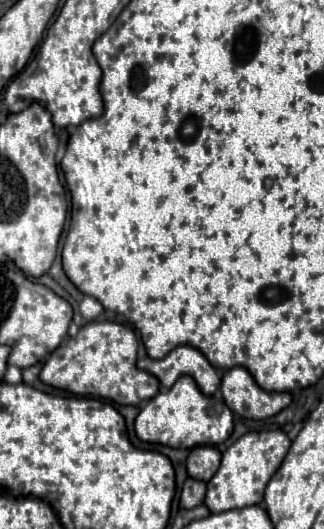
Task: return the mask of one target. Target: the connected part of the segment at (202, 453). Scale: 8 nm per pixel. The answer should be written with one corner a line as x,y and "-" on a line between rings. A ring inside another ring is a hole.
199,445
192,448
186,459
186,471
192,479
210,481
220,465
220,451
215,446

